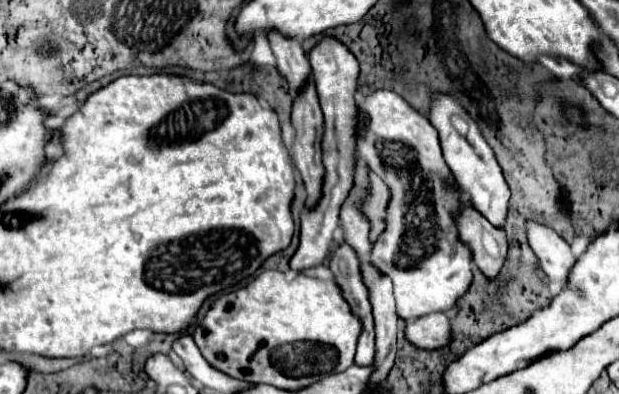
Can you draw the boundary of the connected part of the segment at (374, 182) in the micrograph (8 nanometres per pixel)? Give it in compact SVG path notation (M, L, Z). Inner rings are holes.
M369 171L369 187L367 187L365 199L361 201L361 213L365 213L369 217L371 243L375 243L377 237L385 231L387 203L389 203L389 187L385 185L385 181L381 181L381 177L377 177L373 171Z

